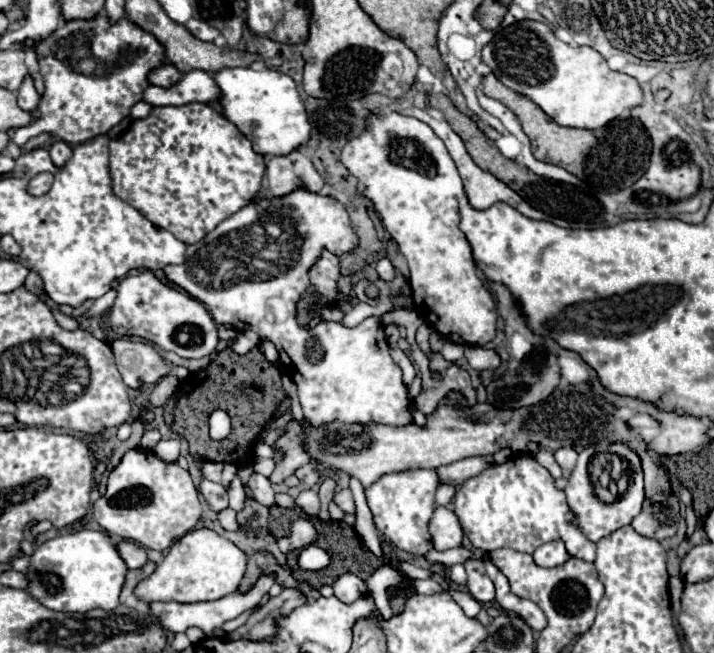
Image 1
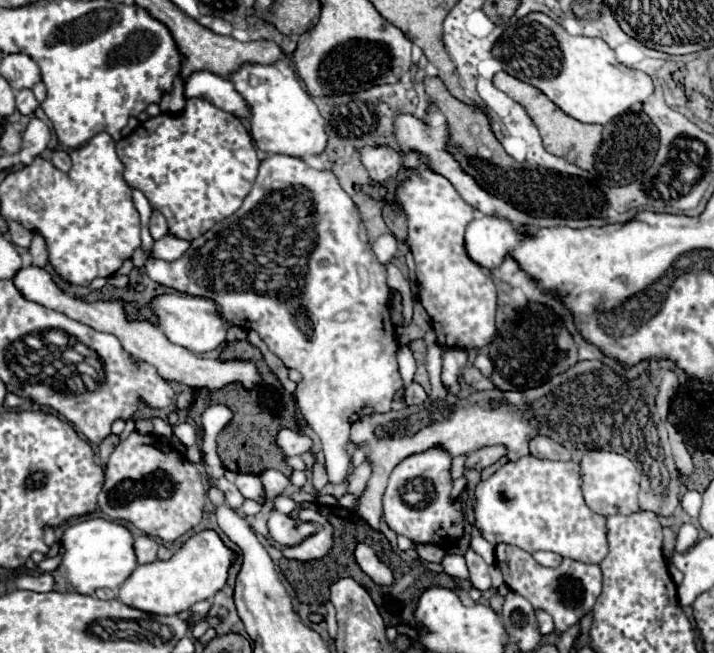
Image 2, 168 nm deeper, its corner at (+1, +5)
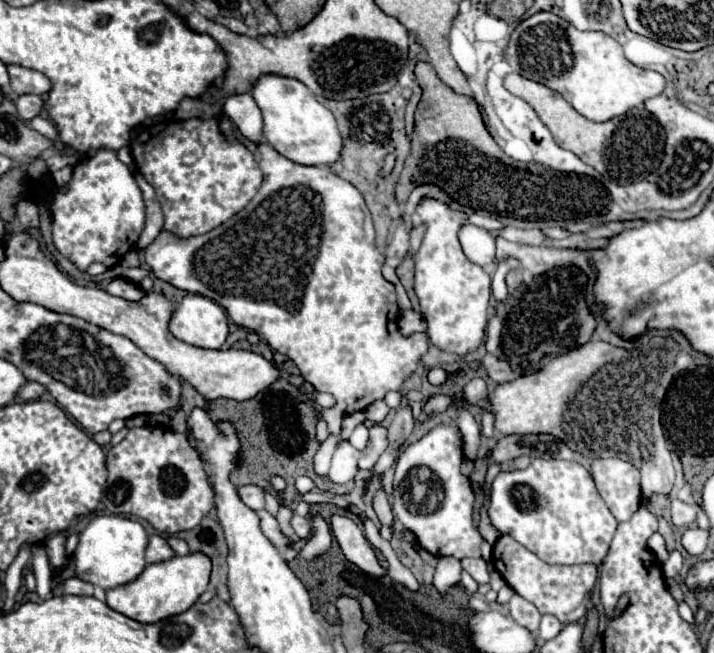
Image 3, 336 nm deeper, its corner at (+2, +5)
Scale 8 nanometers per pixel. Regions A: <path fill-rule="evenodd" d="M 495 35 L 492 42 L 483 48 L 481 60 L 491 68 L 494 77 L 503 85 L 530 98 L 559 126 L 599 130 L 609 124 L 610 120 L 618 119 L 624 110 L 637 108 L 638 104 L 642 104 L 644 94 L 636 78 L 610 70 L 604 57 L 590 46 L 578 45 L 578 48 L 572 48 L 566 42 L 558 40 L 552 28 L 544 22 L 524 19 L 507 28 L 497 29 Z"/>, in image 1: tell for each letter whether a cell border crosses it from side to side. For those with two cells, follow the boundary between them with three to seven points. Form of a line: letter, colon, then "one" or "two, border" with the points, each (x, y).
A: one

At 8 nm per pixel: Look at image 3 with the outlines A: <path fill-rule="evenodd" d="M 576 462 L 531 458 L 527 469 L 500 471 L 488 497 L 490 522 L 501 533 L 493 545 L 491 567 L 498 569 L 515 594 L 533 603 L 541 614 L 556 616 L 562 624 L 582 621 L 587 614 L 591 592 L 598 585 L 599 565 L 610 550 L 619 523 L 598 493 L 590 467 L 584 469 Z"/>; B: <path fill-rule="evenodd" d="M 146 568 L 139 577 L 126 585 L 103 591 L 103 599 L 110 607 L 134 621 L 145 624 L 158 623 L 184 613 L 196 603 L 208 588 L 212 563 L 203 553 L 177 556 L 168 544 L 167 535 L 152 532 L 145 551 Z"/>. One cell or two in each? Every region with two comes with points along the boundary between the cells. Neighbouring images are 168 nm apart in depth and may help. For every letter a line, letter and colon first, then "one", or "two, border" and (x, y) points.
A: two, border (501, 534), (509, 534), (548, 563), (574, 564), (592, 562), (598, 566)
B: two, border (176, 556), (174, 555), (160, 562), (147, 564)

